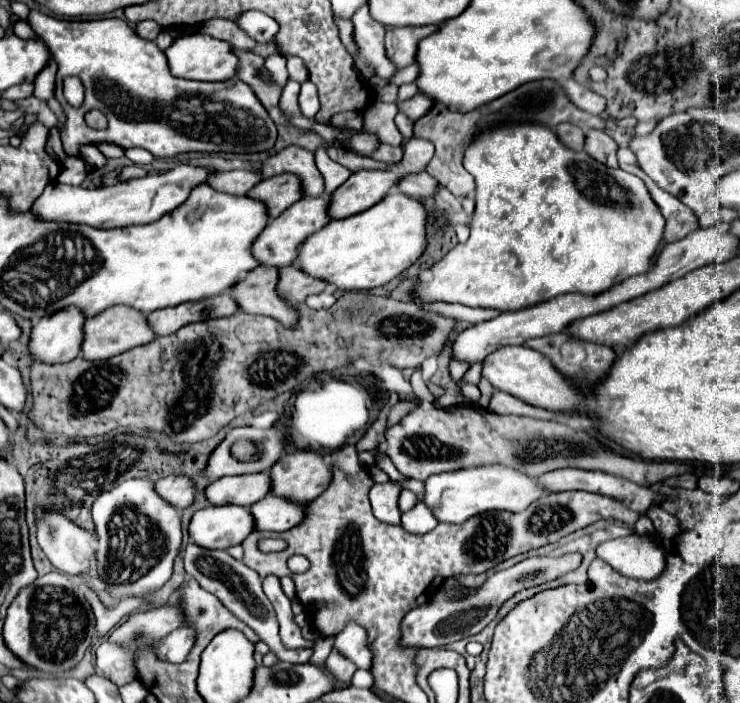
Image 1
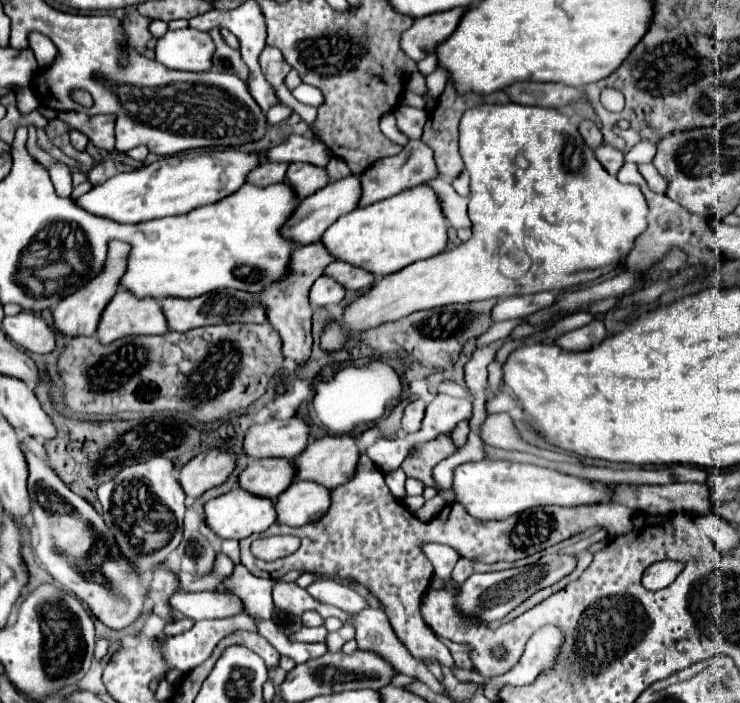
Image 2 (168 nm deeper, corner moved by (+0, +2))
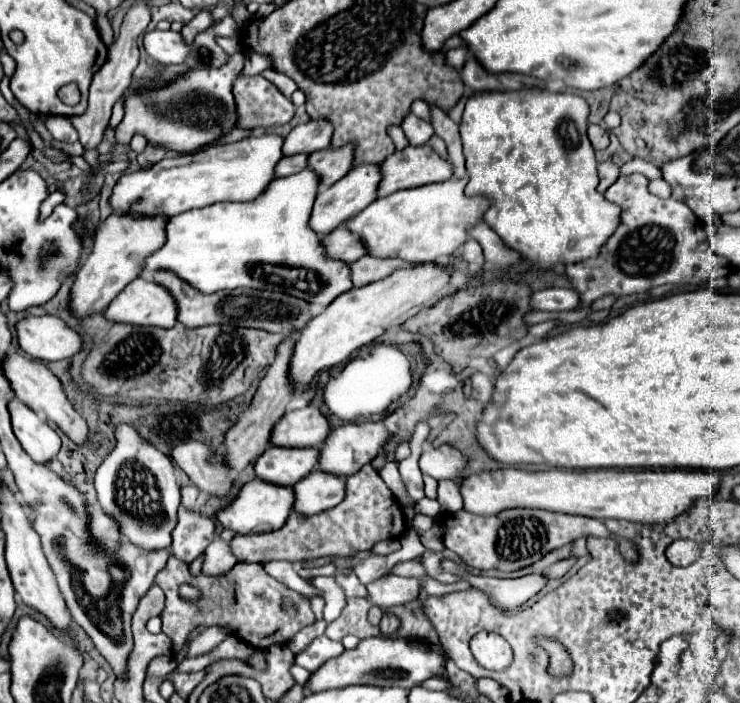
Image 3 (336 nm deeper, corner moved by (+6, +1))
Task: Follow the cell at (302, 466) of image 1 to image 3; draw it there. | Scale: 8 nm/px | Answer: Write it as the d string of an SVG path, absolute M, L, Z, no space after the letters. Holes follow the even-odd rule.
M364 421L364 423L344 423L332 429L328 441L320 449L318 469L326 469L326 473L338 473L338 477L350 477L358 473L366 463L376 459L384 445L390 441L392 433L384 425L384 421Z

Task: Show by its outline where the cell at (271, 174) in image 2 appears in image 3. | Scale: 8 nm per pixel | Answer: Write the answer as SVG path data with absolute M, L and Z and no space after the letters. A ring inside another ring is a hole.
M300 153L300 155L292 155L292 157L284 157L280 163L278 163L278 177L286 177L286 175L294 175L294 173L300 173L302 169L308 167L308 155Z

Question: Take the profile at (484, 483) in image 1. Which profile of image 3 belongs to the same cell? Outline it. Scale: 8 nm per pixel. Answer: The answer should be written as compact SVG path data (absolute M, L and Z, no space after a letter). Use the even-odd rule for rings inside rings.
M500 469L478 473L462 481L460 493L464 511L476 515L494 515L510 507L536 507L558 513L574 513L596 519L626 519L638 525L668 525L678 515L692 509L698 499L712 499L720 485L716 471L620 471L620 469L590 469L590 471L524 471Z

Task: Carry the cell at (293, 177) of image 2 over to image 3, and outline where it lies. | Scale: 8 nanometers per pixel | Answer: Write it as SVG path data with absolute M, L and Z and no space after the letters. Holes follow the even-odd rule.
M354 143L342 145L338 149L326 147L326 149L314 151L310 155L308 167L320 175L322 187L332 187L352 169L352 163L354 163Z

